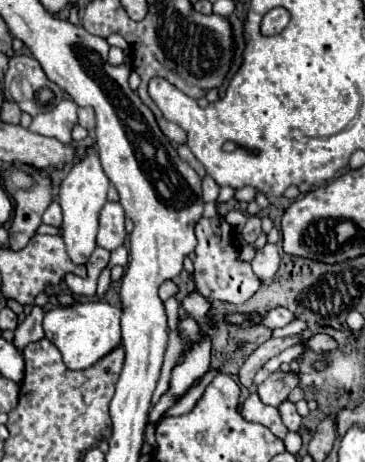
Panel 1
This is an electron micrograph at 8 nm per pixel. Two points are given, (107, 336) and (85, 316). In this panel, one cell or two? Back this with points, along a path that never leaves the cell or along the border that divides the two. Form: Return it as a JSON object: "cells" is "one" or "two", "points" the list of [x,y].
{"cells":"one","points":[[94,327]]}

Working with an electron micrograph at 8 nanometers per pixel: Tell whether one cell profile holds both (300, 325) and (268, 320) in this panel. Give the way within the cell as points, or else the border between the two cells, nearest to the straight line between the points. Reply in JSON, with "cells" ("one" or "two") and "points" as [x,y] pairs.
{"cells":"two","points":[[273,331],[276,328],[287,326],[288,324],[295,322],[297,319]]}

